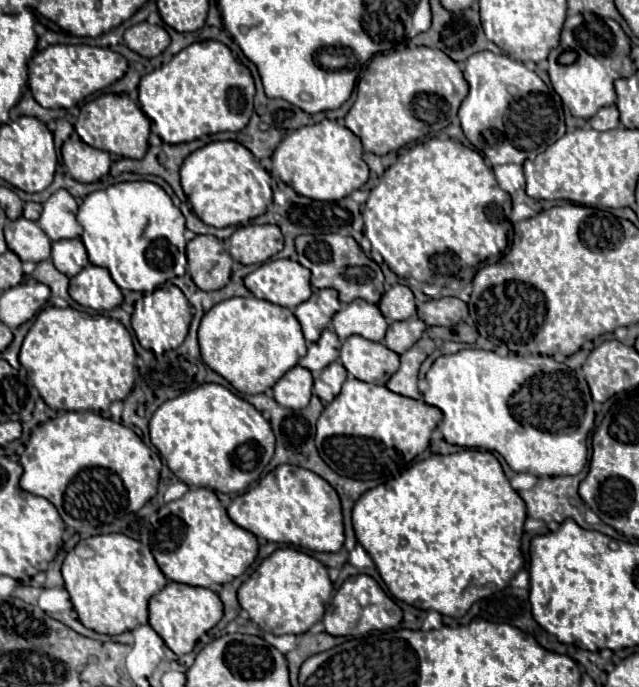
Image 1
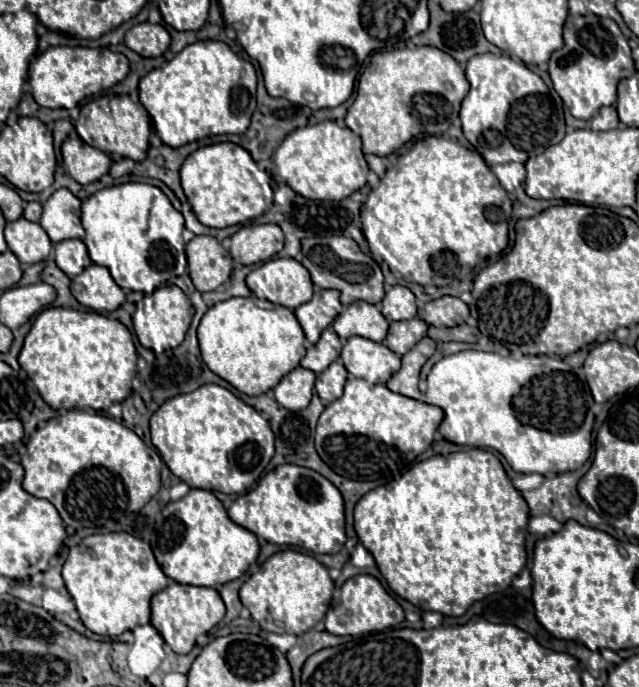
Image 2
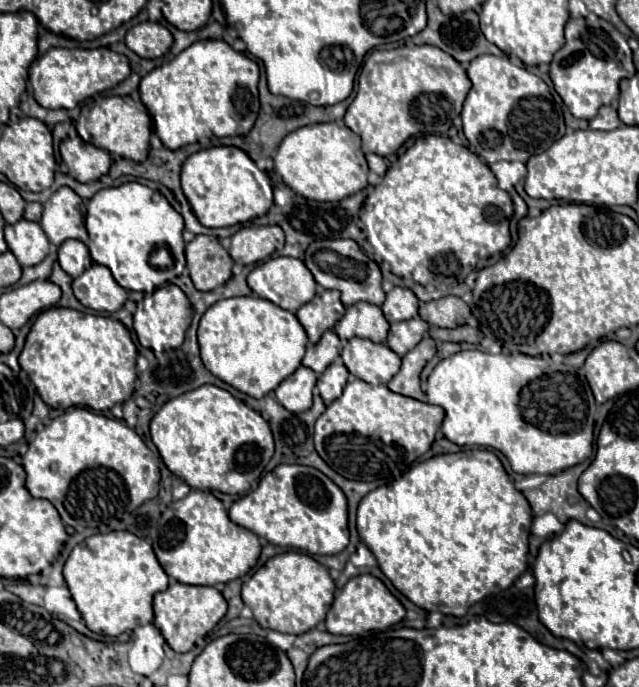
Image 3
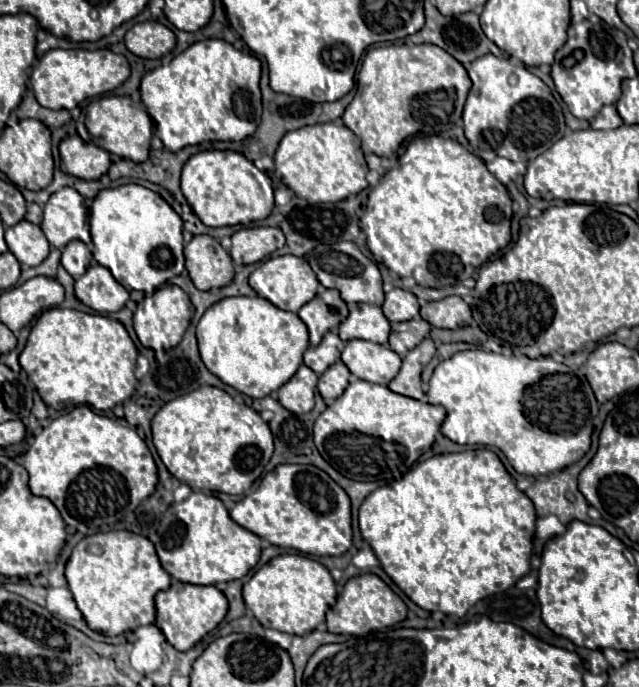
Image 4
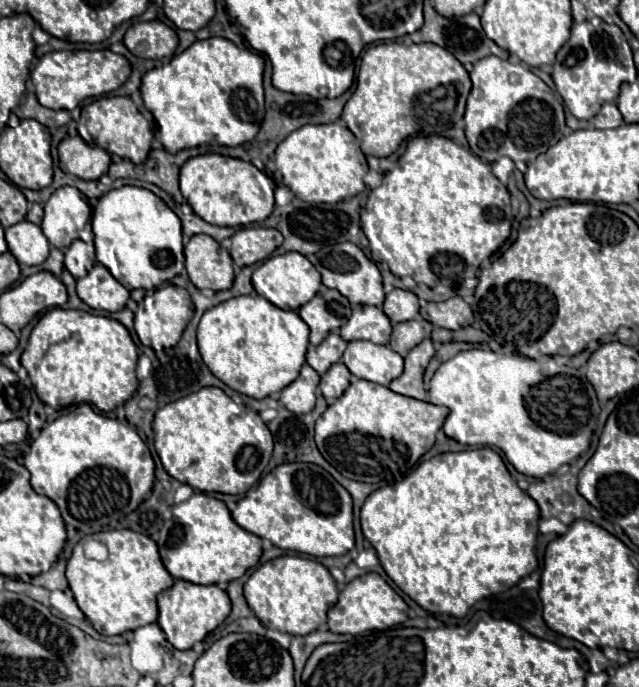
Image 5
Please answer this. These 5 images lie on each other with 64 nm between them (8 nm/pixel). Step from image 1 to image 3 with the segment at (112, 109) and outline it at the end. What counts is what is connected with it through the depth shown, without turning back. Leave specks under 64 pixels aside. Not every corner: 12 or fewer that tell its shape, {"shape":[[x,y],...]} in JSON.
{"shape":[[130,96],[82,106],[82,140],[134,162],[148,156],[152,118]]}

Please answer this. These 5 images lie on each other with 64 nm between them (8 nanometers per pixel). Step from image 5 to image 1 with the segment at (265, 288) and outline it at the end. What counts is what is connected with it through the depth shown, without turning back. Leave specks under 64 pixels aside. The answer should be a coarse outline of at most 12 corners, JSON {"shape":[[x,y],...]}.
{"shape":[[270,260],[244,278],[260,300],[296,308],[310,298],[310,270]]}

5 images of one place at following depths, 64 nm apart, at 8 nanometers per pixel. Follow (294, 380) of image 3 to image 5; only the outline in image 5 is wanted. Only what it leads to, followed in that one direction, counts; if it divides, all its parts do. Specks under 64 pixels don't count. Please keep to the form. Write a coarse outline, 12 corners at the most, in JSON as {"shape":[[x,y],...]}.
{"shape":[[308,364],[280,392],[294,414],[314,410],[320,376]]}

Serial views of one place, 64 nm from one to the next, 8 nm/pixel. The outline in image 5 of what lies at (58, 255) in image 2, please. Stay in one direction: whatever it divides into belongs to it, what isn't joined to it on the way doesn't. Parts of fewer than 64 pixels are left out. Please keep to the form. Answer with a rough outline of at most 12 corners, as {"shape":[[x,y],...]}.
{"shape":[[74,240],[64,252],[64,266],[74,278],[94,264],[94,246]]}

